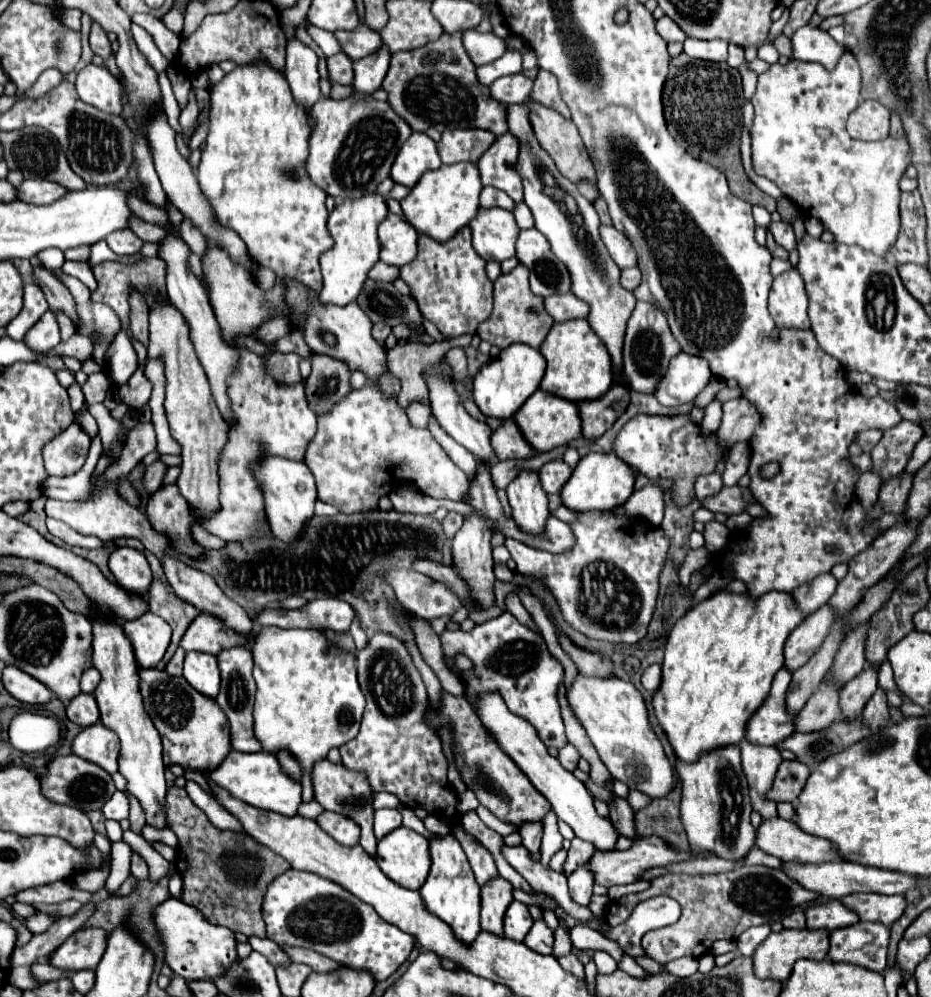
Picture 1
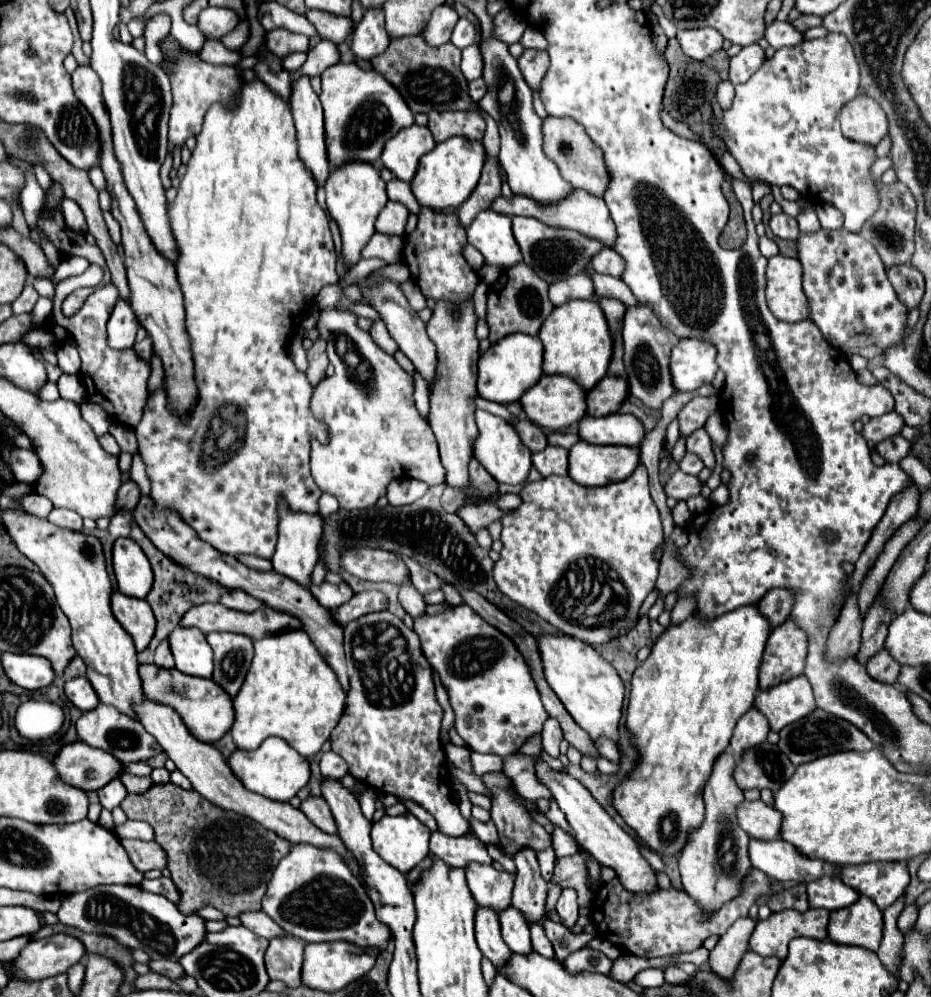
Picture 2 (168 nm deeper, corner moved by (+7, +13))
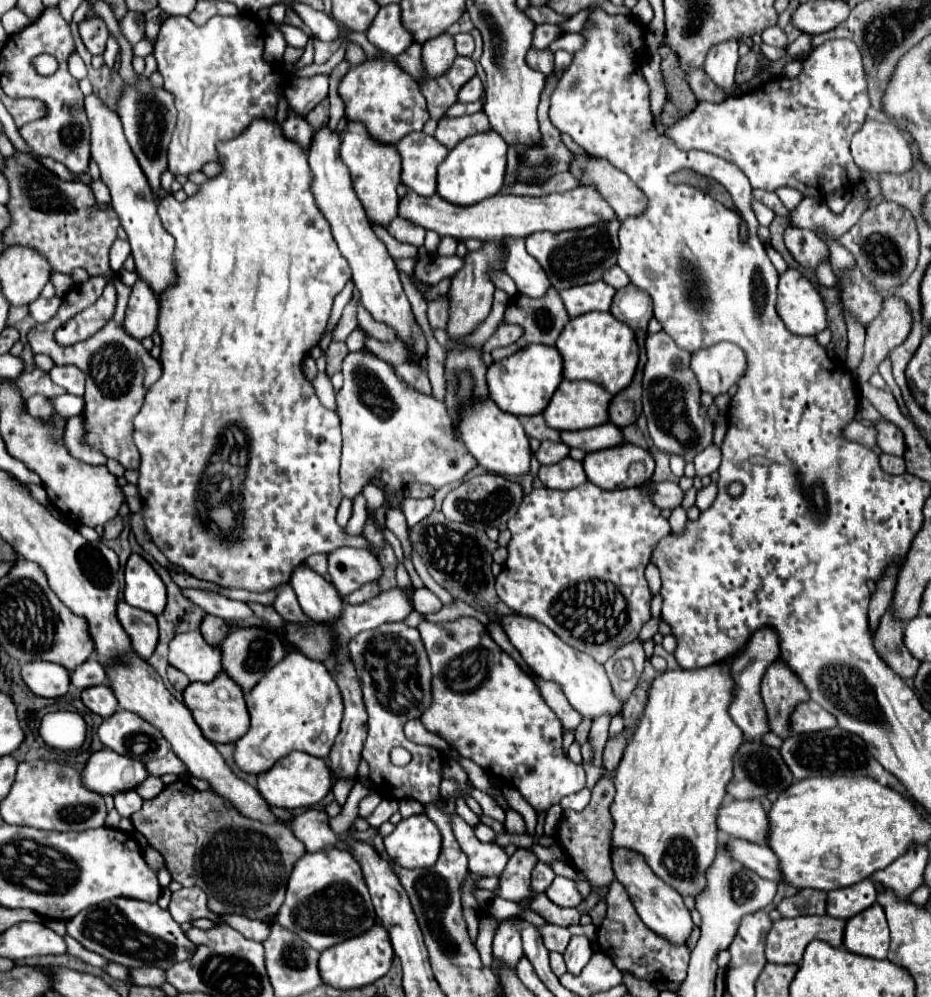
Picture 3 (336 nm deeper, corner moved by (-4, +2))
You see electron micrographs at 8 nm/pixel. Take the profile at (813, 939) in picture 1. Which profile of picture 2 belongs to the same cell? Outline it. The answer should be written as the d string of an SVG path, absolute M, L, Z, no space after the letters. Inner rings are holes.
M809 908L807 912L797 912L797 910L773 912L767 920L757 922L749 940L749 948L759 956L765 958L775 956L783 960L787 956L787 944L793 938L805 936L805 938L825 940L827 922L829 922L827 910Z

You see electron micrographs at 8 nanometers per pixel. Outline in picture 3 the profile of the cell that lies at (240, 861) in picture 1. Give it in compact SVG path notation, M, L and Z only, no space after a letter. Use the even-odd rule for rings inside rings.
M174 781L162 789L154 799L144 801L142 809L130 817L134 829L142 833L150 847L154 847L162 857L174 881L184 887L198 885L208 895L208 909L212 913L238 913L250 919L262 919L266 915L274 915L284 903L286 883L294 863L306 853L306 847L294 837L286 821L278 821L274 825L266 825L254 819L248 819L234 811L232 803L226 803L220 795L212 791L196 791L188 781ZM216 811L218 819L210 821L208 813Z

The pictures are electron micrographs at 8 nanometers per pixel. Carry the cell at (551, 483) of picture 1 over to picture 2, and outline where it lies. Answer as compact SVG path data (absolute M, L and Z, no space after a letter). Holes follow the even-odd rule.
M547 446L545 450L533 454L533 466L543 478L547 476L565 476L567 474L567 450L559 446Z

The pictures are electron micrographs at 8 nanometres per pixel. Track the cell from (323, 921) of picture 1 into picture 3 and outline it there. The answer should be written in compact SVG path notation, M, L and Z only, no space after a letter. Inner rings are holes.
M340 849L304 853L292 869L286 887L286 901L278 911L278 921L298 933L316 951L324 951L350 937L362 935L374 925L376 913L358 861Z

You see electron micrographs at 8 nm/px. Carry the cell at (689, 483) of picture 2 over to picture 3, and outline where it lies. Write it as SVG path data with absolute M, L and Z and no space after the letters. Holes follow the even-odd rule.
M662 481L662 483L650 483L648 487L650 499L658 509L674 509L682 503L684 491L678 487L678 483Z

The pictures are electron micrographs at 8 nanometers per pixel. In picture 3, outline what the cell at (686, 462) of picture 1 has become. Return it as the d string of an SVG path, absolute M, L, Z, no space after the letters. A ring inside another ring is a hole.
M604 423L600 427L592 427L586 431L564 431L564 433L560 433L560 439L568 447L576 447L586 453L616 447L616 445L624 443L620 429L614 427L612 423Z

